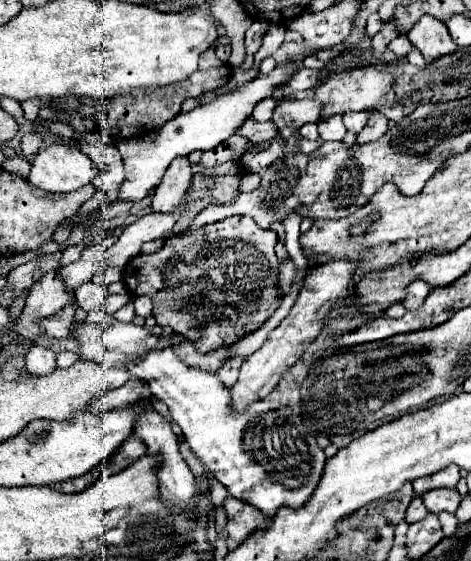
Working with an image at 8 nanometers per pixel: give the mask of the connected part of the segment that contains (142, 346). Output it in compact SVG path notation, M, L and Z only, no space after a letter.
M72 322L70 336L78 342L78 354L84 360L98 362L102 366L114 366L118 362L130 360L130 372L146 380L150 384L150 394L160 398L168 408L172 420L182 428L192 452L202 460L210 472L226 486L226 490L234 498L242 498L248 504L262 510L266 516L274 516L280 506L300 508L318 486L318 480L322 476L322 468L326 462L324 450L316 444L314 436L308 432L308 428L302 424L302 418L288 406L276 404L276 402L256 402L246 412L230 412L230 392L222 384L218 376L206 374L198 368L190 368L184 364L170 348L156 350L156 336L152 336L146 328L126 324L126 322L112 322L110 326L100 324L88 324L88 322Z

